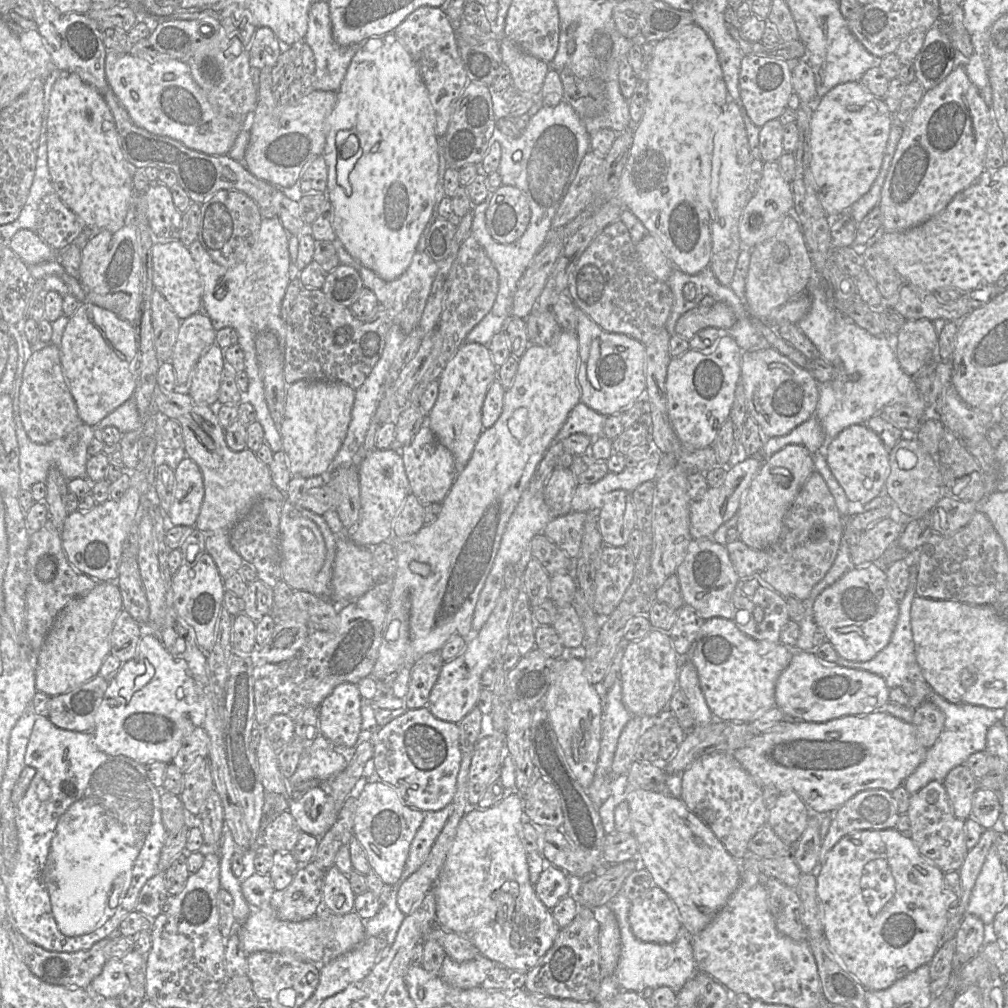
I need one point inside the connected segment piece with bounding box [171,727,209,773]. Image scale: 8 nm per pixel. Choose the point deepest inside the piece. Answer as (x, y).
(195, 746)

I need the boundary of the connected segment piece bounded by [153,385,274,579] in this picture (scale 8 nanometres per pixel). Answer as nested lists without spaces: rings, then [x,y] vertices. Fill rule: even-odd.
[[[157,385],[153,393],[153,405],[154,410],[163,418],[173,419],[180,424],[186,457],[192,459],[201,470],[204,482],[204,499],[195,527],[203,533],[206,552],[213,558],[221,577],[226,579],[237,572],[244,562],[230,544],[230,532],[261,496],[264,496],[274,486],[269,465],[261,462],[255,452],[247,448],[242,451],[232,451],[226,444],[225,429],[218,421],[215,407],[196,403],[185,389],[169,392],[161,390]]]

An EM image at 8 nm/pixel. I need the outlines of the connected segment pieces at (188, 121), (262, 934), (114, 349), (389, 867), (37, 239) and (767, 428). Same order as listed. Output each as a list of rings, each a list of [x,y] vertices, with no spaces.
[[[106,49],[105,75],[110,89],[132,121],[148,132],[167,136],[208,155],[227,155],[242,124],[213,106],[193,80],[188,65],[177,59],[145,59]]]
[[[271,905],[252,909],[247,919],[237,926],[236,932],[247,954],[279,952],[320,966],[359,946],[366,937],[364,920],[354,910],[336,914],[322,908],[309,919],[291,922],[280,920]]]
[[[86,301],[69,318],[59,349],[63,374],[84,424],[97,425],[133,397],[137,354],[134,325]]]
[[[361,778],[355,793],[354,836],[365,850],[371,869],[385,884],[393,886],[402,875],[411,842],[425,813],[407,806],[397,791],[381,780],[365,782],[365,778]]]
[[[35,230],[17,231],[7,241],[7,246],[27,265],[44,263],[56,257],[56,251]]]
[[[771,346],[758,351],[743,351],[741,382],[748,415],[758,424],[764,438],[784,436],[815,416],[819,401],[819,383],[811,373]]]

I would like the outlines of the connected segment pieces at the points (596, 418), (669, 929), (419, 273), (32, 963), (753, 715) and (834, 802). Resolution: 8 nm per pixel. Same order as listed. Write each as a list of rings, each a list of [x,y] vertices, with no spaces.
[[[580,402],[572,409],[552,443],[561,442],[575,433],[583,433],[591,438],[603,436],[606,417]]]
[[[657,885],[631,901],[629,924],[634,936],[644,942],[669,944],[681,933],[681,922],[670,897]]]
[[[416,251],[407,270],[399,278],[393,281],[385,281],[373,271],[364,267],[359,267],[359,269],[361,271],[359,274],[364,286],[375,294],[379,304],[386,307],[388,314],[394,321],[405,307],[416,306],[417,311],[423,313],[432,289],[433,281],[438,271],[438,264],[426,251]]]
[[[12,926],[12,941],[15,949],[31,971],[40,980],[59,986],[78,986],[79,988],[88,989],[91,982],[101,973],[105,963],[105,947],[110,941],[110,937],[96,942],[88,950],[77,952],[56,952],[50,951],[38,946],[27,940],[14,926]]]
[[[715,617],[706,620],[682,660],[690,661],[697,670],[700,688],[714,719],[750,723],[775,707],[775,685],[789,665],[794,650],[782,644],[756,640],[737,629],[732,620]]]
[[[887,712],[867,715],[847,715],[827,722],[796,720],[774,730],[757,734],[732,756],[761,786],[774,786],[780,793],[794,792],[812,813],[833,814],[857,793],[870,789],[884,789],[891,793],[916,770],[928,749],[917,741],[911,723]]]

